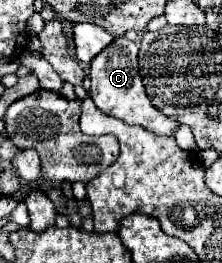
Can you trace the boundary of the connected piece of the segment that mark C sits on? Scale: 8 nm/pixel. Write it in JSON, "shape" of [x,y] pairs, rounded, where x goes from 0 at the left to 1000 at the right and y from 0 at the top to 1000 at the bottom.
{"shape":[[[563,133],[518,141],[518,156],[500,171],[482,171],[482,186],[464,186],[464,202],[446,202],[410,232],[410,262],[401,262],[410,346],[401,346],[401,361],[473,437],[527,445],[581,475],[635,475],[662,498],[707,506],[707,513],[770,513],[806,468],[788,452],[725,437],[671,384],[653,331],[635,316],[635,293],[626,293],[617,194],[626,194],[617,171],[599,156],[581,156]]]}

